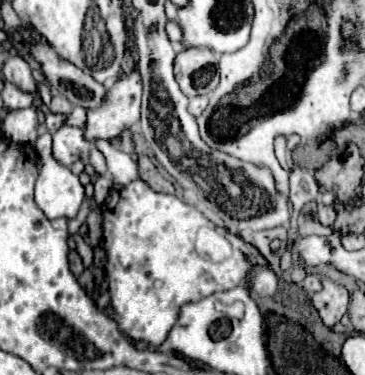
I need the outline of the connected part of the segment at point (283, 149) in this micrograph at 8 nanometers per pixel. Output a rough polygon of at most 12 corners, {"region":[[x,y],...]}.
{"region":[[275,138],[275,156],[287,172],[293,160],[287,152],[287,138]]}

